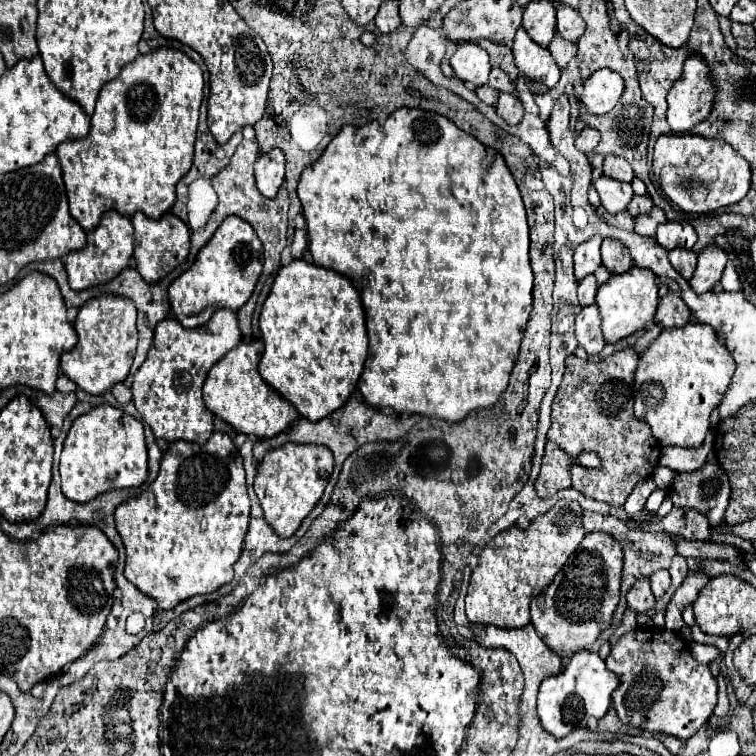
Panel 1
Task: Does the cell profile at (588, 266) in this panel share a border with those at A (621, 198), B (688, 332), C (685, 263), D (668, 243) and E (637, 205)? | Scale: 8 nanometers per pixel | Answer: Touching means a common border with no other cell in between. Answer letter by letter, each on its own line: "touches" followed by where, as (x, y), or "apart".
A: apart
B: apart
C: apart
D: apart
E: apart

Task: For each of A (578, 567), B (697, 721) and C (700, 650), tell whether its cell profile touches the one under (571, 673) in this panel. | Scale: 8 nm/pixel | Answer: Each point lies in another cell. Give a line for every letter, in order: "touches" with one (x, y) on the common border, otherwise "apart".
A: touches (573, 654)
B: touches (615, 676)
C: apart

